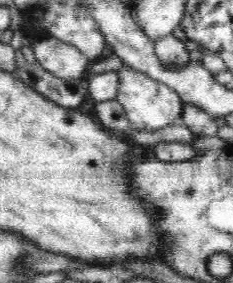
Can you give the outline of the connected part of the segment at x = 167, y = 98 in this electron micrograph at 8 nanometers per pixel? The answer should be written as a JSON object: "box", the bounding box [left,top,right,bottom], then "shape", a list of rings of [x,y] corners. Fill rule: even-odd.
{"box":[116,63,184,133],"shape":[[[125,63],[116,72],[119,76],[116,101],[125,109],[134,133],[159,133],[167,127],[179,125],[179,119],[184,115],[184,104],[175,90]]]}

